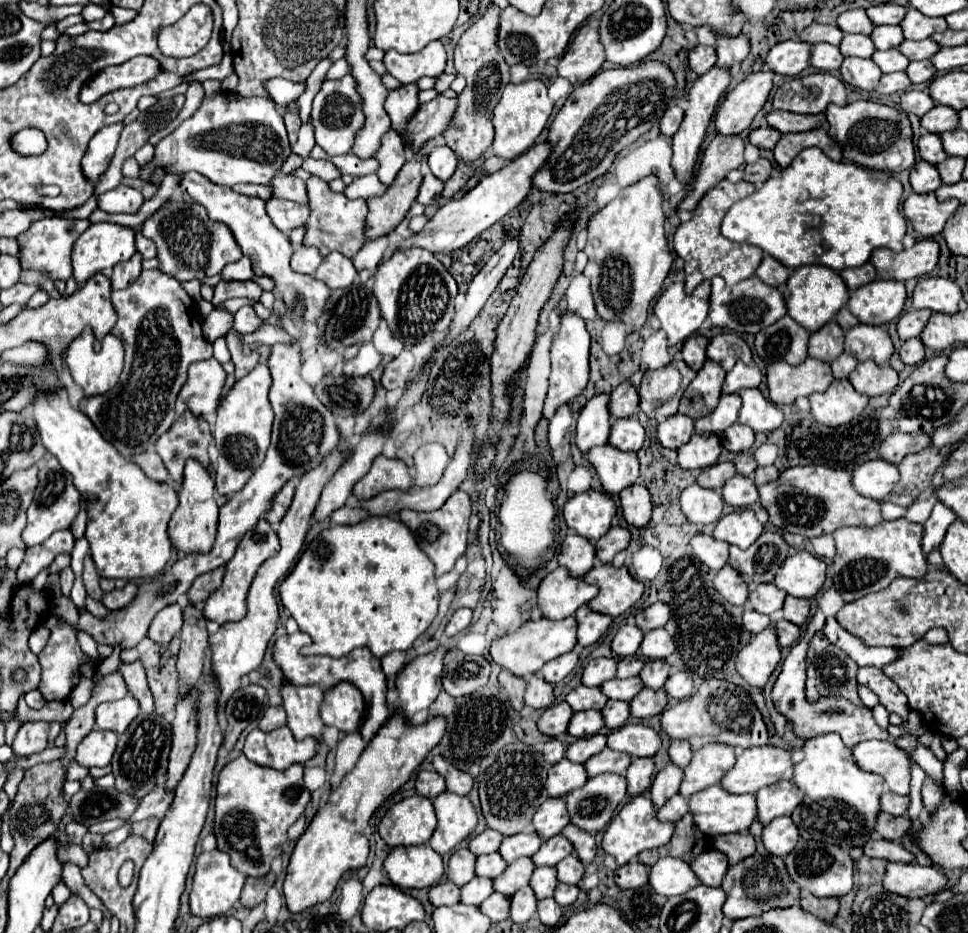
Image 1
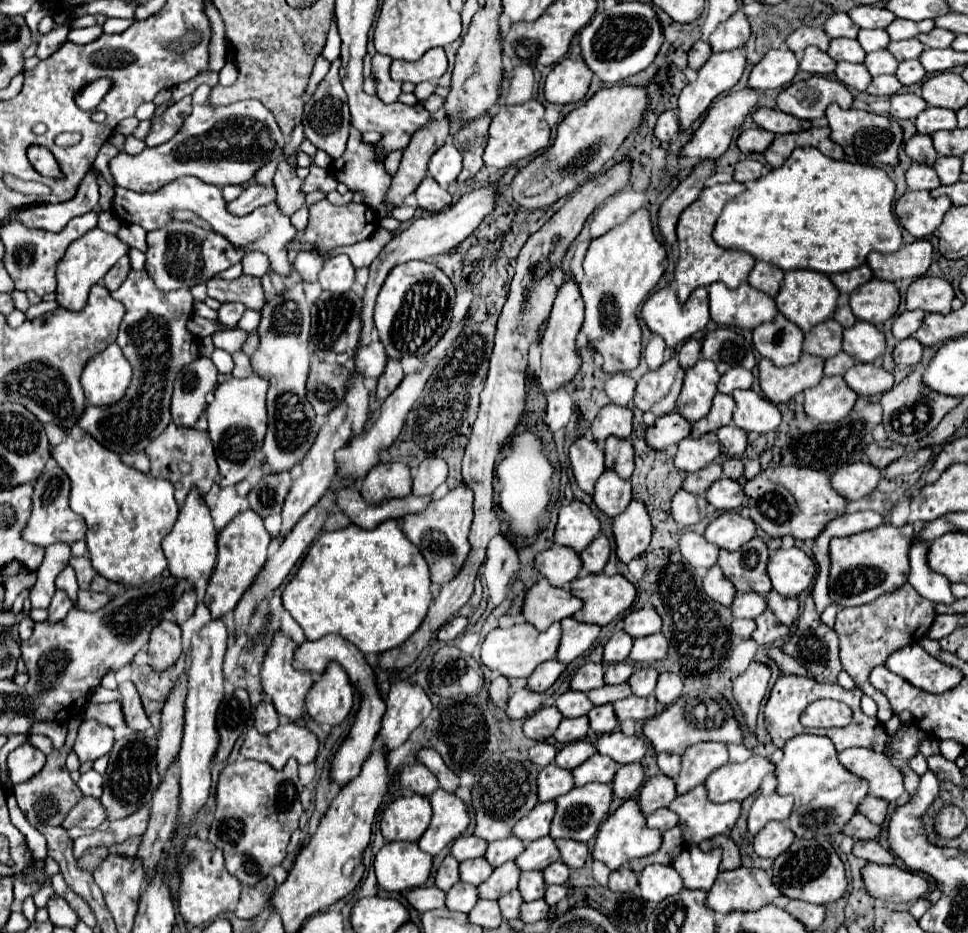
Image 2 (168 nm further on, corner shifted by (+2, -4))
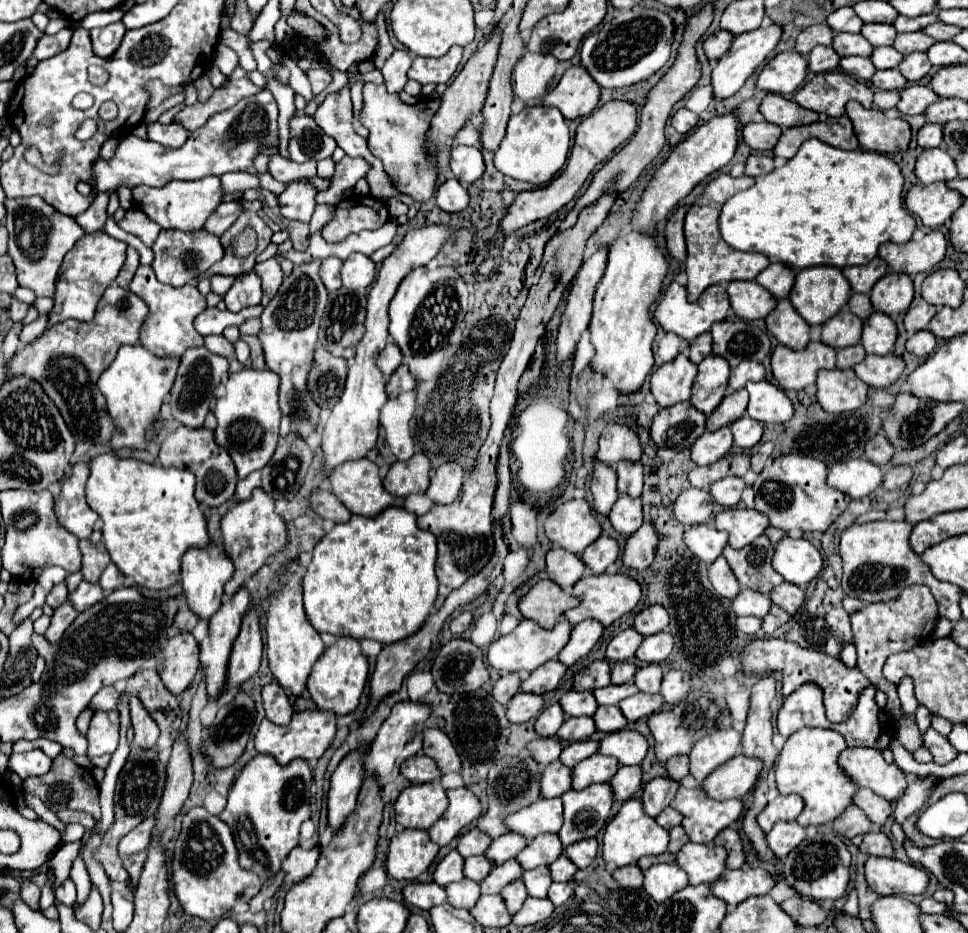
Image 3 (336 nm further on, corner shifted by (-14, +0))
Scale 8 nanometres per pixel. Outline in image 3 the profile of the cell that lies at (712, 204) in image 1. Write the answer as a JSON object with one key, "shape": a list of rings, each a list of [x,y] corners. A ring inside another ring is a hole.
{"shape":[[[720,173],[716,179],[712,179],[706,187],[702,197],[688,209],[686,213],[686,221],[684,221],[684,233],[686,233],[686,273],[688,273],[688,301],[696,301],[700,297],[700,293],[716,283],[728,283],[728,281],[736,281],[736,279],[744,279],[744,281],[752,281],[762,269],[766,269],[770,265],[768,257],[758,255],[758,253],[744,253],[744,251],[734,251],[730,249],[718,231],[718,217],[720,217],[720,209],[724,205],[724,201],[728,197],[732,197],[738,191],[744,191],[752,185],[752,181],[748,181],[752,177],[742,175],[738,179]]]}

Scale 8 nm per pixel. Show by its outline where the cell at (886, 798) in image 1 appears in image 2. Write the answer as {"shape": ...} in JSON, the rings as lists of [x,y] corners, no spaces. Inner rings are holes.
{"shape":[[[868,795],[868,797],[860,803],[858,811],[860,811],[862,815],[866,815],[872,823],[882,825],[884,819],[886,819],[886,815],[888,815],[888,803],[882,801],[882,799],[878,799],[878,797]]]}

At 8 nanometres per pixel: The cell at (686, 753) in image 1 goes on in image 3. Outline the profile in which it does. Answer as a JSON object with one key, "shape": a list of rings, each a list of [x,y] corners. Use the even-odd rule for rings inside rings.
{"shape":[[[678,755],[678,757],[672,757],[666,761],[666,771],[668,771],[668,777],[672,781],[680,781],[682,777],[688,775],[688,757],[686,755]]]}

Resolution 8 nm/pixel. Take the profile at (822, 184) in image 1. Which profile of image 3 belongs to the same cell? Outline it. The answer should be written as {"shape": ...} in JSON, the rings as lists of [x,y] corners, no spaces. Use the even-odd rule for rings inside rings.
{"shape":[[[808,139],[784,167],[760,175],[750,189],[736,193],[724,203],[718,217],[720,235],[732,249],[768,255],[771,262],[780,261],[796,271],[816,265],[840,269],[848,265],[866,265],[878,255],[880,243],[906,243],[914,233],[916,223],[902,203],[902,185],[904,177],[900,167],[882,153],[844,151],[820,139]]]}

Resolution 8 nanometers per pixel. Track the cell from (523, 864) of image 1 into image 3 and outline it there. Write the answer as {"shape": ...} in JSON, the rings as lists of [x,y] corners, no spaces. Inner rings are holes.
{"shape":[[[510,859],[504,865],[492,867],[492,871],[488,873],[488,877],[484,881],[480,881],[480,889],[482,889],[484,895],[486,893],[488,895],[498,895],[504,885],[520,879],[522,873],[524,873],[524,869],[518,865],[518,861],[516,859]]]}

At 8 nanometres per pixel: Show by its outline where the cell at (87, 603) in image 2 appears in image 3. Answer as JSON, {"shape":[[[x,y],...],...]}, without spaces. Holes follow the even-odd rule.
{"shape":[[[84,581],[76,587],[74,593],[68,593],[68,601],[74,605],[74,609],[78,613],[84,611],[84,609],[88,609],[88,607],[92,607],[94,603],[98,603],[100,597],[104,597],[104,591],[100,589],[100,585],[96,585],[96,583],[84,583]]]}

